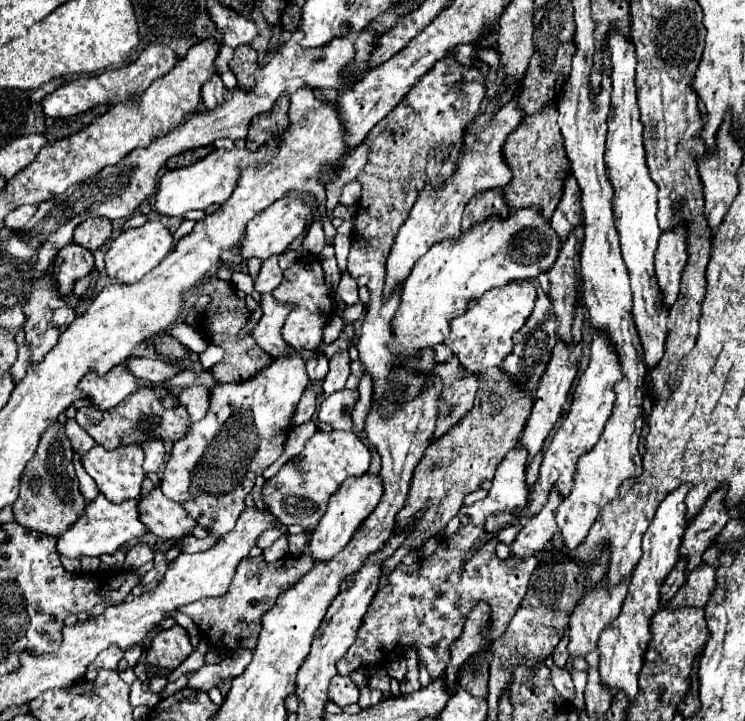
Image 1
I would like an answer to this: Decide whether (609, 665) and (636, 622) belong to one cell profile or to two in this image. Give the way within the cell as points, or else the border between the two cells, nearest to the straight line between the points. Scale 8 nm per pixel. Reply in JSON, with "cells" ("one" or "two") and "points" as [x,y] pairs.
{"cells":"one","points":[[626,649],[629,634]]}

